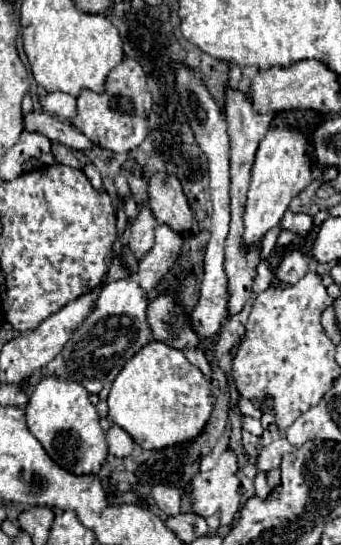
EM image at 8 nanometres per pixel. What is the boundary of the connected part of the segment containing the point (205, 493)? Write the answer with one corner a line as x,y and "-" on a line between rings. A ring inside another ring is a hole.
232,449
224,451
216,467
208,473
198,473
192,479
192,511
208,517
220,511
220,523
232,525
240,511
240,479
238,479
238,457

